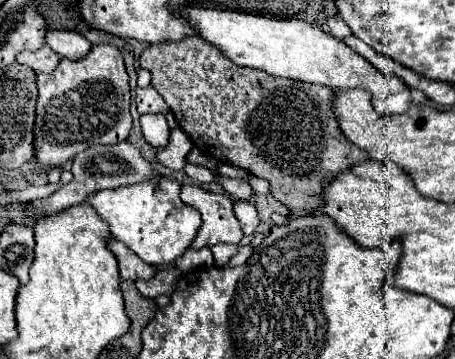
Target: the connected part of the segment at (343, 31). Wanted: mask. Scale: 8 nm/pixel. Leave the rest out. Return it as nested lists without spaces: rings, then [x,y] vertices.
[[[339,16],[327,18],[327,24],[329,24],[329,28],[331,28],[331,32],[333,32],[335,36],[339,36],[339,38],[351,36],[351,28],[345,24],[345,20],[343,20],[343,18],[339,18]]]

